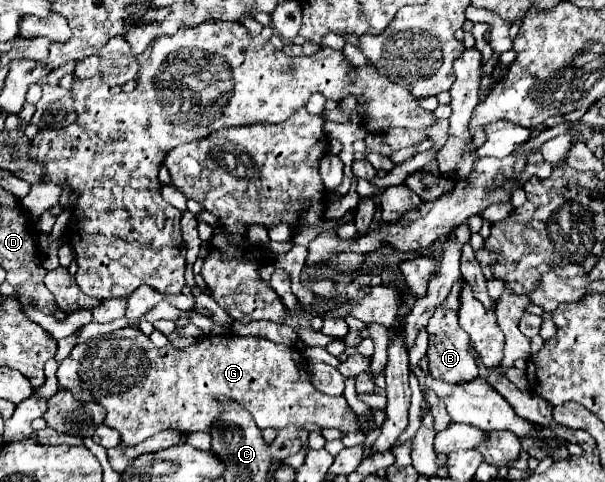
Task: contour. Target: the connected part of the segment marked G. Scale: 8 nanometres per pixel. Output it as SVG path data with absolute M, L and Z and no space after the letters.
M126 326L112 334L94 336L82 344L76 344L70 356L60 362L56 378L58 378L58 386L62 390L74 392L78 400L102 404L106 408L106 424L110 428L116 428L122 436L122 442L130 446L140 444L148 436L154 436L156 432L166 430L166 428L172 428L184 434L210 432L210 424L214 424L222 408L216 396L230 396L240 408L246 408L252 414L258 428L282 430L288 424L294 424L300 428L306 422L314 422L318 426L338 428L342 432L360 430L360 420L354 414L354 410L348 406L344 396L328 396L312 386L308 363L296 346L276 344L266 338L254 338L254 340L252 338L240 340L240 338L242 336L234 336L234 334L206 336L190 344L188 348L176 348L170 342L164 348L148 346L146 352L142 352L142 360L138 360L136 364L136 326Z

